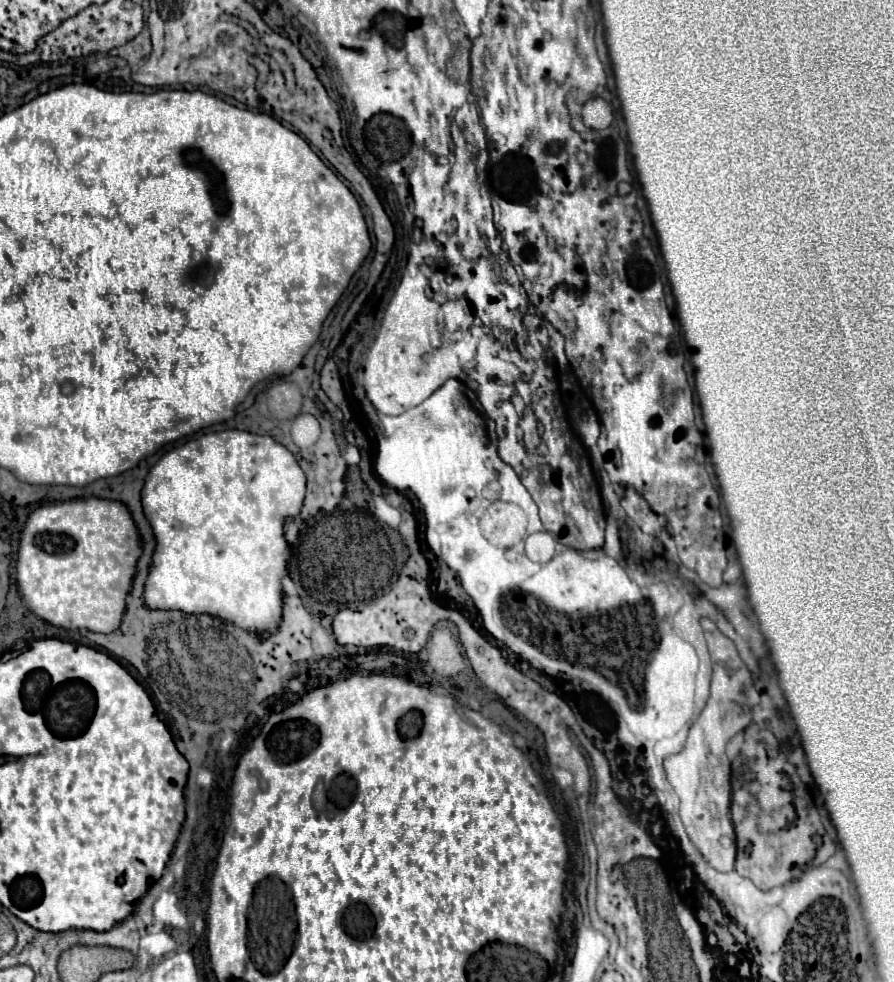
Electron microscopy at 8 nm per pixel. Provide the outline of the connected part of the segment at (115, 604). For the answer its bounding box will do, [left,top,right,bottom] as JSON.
[16,498,140,634]

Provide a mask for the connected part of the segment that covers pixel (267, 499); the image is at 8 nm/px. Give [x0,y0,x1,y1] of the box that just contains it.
[142,430,306,638]

